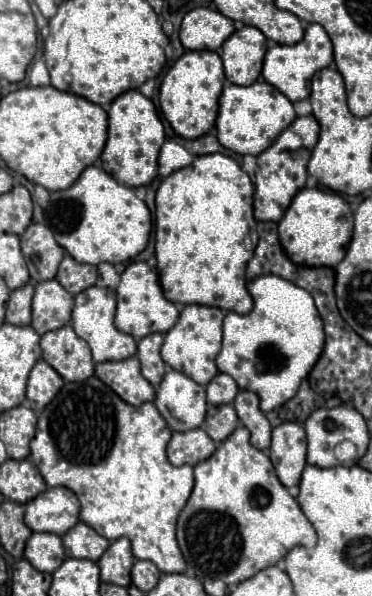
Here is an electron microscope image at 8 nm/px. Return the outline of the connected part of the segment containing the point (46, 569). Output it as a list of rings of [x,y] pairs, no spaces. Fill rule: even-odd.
[[[32,533],[26,543],[24,557],[42,573],[54,573],[60,563],[64,563],[66,553],[62,537],[54,533]]]

